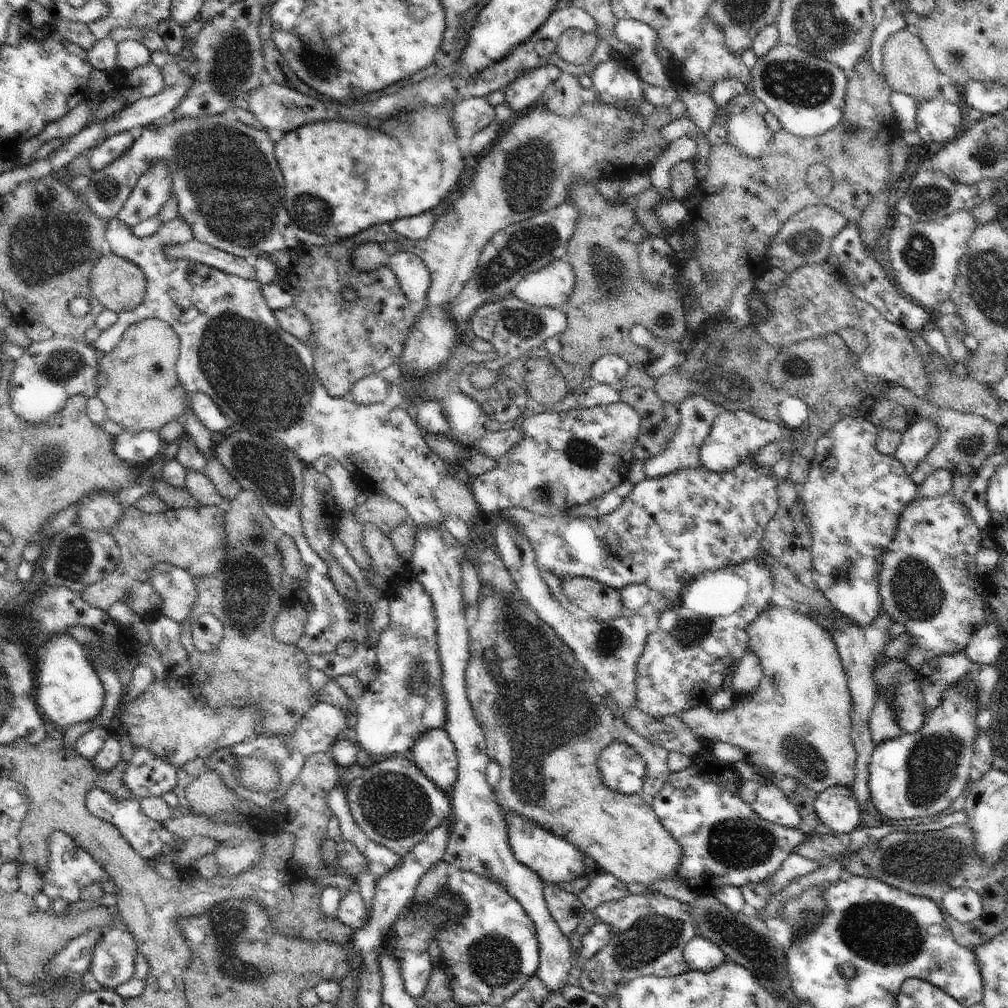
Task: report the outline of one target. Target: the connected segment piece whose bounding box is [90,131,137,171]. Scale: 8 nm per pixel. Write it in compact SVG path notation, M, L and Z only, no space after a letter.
M134 131L122 132L102 142L98 147L92 149L90 168L94 168L94 171L102 170L114 160L118 160L120 156L125 156L124 152L128 152L134 146L136 137L137 133Z

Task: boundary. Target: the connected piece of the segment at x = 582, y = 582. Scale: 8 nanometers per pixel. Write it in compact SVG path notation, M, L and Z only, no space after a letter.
M592 578L566 579L559 585L559 591L570 604L584 610L597 621L610 621L623 615L624 604L620 598L620 590Z

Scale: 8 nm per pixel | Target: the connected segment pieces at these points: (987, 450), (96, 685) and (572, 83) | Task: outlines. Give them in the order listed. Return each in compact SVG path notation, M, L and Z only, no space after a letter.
M894 385L892 388L884 386L882 396L887 396L888 399L898 402L903 407L914 408L913 418L918 418L918 416L930 418L936 422L936 426L940 430L940 436L934 448L928 452L924 462L920 462L920 467L912 472L911 478L916 486L922 484L934 470L940 468L948 468L948 470L958 474L974 474L992 454L996 454L1000 450L1000 422L992 422L973 413L950 410L945 405L934 406L919 392L899 385Z
M69 633L52 636L36 646L36 702L46 722L63 732L70 726L96 720L104 706L104 688L87 660L84 646Z
M569 70L564 71L551 87L544 107L558 116L572 117L584 104L580 96L582 89L578 77L573 76Z

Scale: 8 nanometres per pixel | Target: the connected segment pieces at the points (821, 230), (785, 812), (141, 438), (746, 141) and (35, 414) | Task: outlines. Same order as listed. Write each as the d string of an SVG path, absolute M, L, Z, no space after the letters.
M813 205L804 208L801 212L794 214L772 238L770 246L766 248L766 262L769 267L780 268L787 274L792 274L794 270L806 264L826 265L832 240L844 230L848 222L849 220L842 214L838 214L834 208L828 206Z
M762 784L756 801L751 806L762 820L772 822L772 824L788 828L801 824L798 810L790 804L790 800L778 786Z
M123 431L116 436L114 442L114 454L126 463L145 467L156 460L162 453L162 438L160 432L134 432L134 434Z
M737 109L734 114L730 114L728 118L727 128L727 142L732 144L739 152L750 158L760 158L766 156L770 152L770 142L774 132L770 130L768 124L763 119L763 116L755 114L752 109Z
M55 336L53 339L32 343L16 360L10 376L8 394L10 408L26 422L44 422L57 416L72 396L84 394L86 399L96 397L101 386L99 361L92 345L71 337Z

